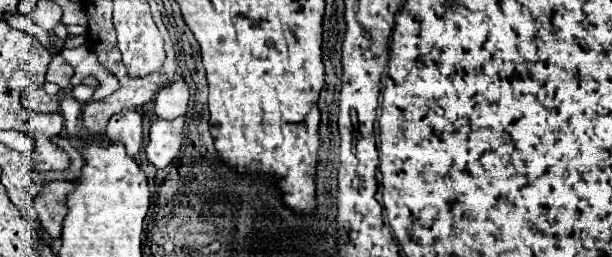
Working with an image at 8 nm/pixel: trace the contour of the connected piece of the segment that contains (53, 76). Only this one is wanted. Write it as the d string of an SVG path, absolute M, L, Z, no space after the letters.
M54 55L52 57L52 63L48 65L48 73L46 73L46 81L50 83L56 83L60 85L62 89L66 89L70 85L70 79L72 79L74 71L72 67L60 57L60 55Z

